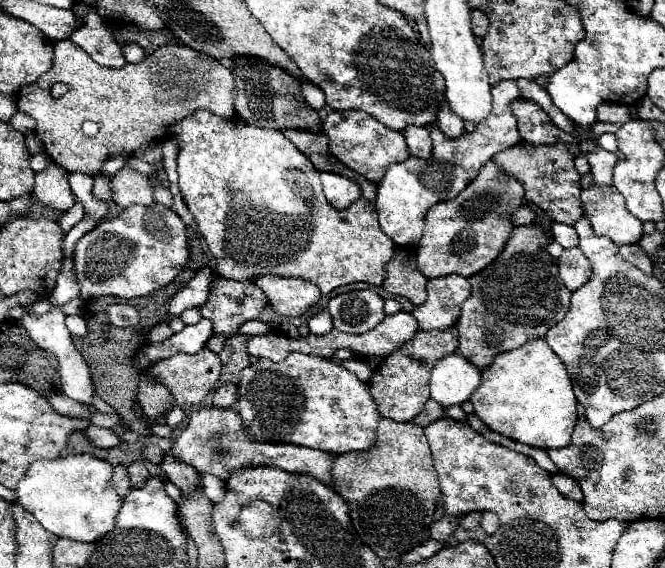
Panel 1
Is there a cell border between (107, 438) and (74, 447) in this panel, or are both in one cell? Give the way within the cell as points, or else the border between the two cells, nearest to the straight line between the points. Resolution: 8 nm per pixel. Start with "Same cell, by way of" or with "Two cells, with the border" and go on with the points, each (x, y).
Two cells, with the border (84, 429), (86, 437), (89, 438), (89, 440), (93, 442), (95, 446), (98, 446), (99, 448), (108, 449)

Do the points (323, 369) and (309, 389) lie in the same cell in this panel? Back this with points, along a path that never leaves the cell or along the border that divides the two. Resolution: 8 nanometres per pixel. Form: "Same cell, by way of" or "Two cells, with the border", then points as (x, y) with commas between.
Same cell, by way of (332, 376), (312, 393)

